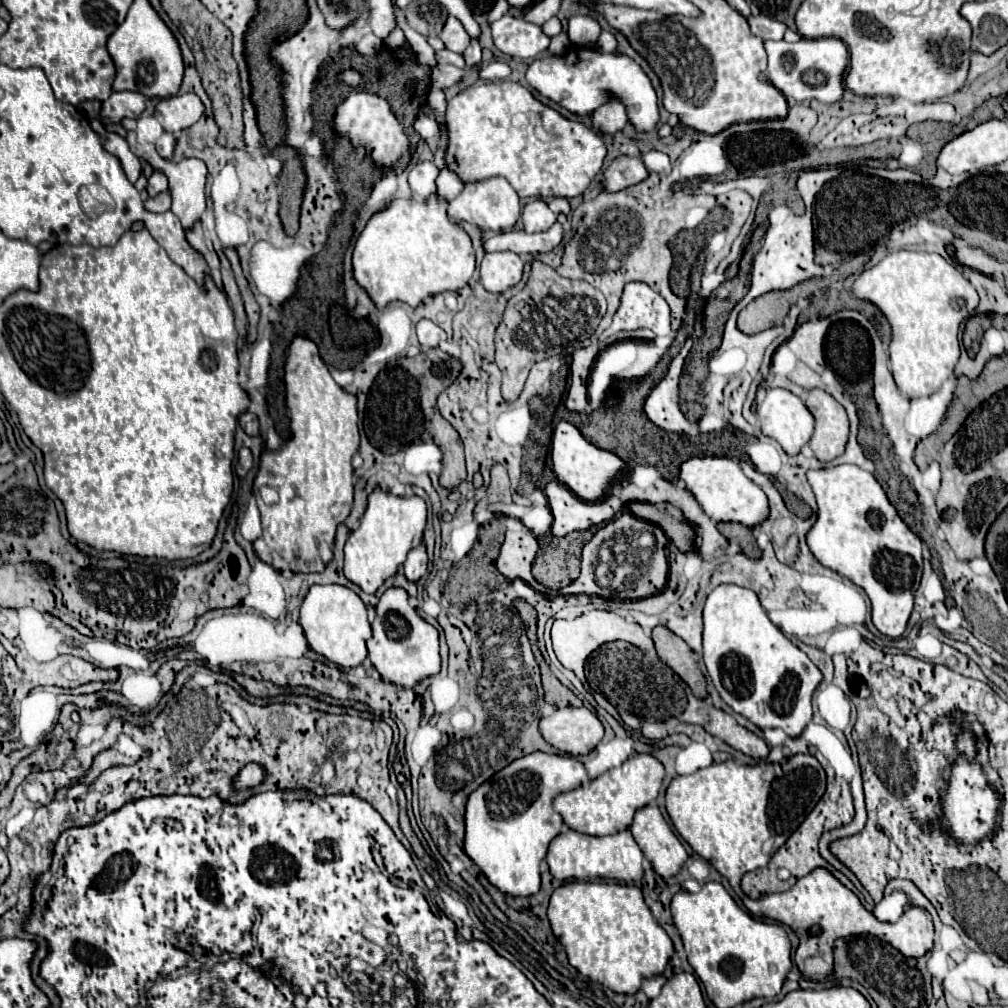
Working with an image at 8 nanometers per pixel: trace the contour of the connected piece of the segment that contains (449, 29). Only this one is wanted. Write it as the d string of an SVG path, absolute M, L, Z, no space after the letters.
M452 15L448 17L448 21L440 33L440 39L442 39L444 47L454 51L454 53L462 53L470 45L470 35L466 33L464 25Z

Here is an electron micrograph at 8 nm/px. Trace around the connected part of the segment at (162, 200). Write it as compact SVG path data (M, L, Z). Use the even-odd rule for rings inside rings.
M168 191L156 195L154 199L148 199L144 203L144 209L152 211L152 213L164 213L164 211L168 211L170 209L170 195L168 195Z

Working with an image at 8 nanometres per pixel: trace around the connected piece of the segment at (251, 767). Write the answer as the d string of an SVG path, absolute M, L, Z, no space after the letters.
M248 763L244 765L238 775L232 779L232 787L234 789L252 789L252 787L258 787L260 783L264 783L264 769L256 763Z

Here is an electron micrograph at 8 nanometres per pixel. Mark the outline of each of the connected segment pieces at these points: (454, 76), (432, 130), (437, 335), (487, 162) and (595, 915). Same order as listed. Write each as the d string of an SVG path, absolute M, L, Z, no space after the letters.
M436 65L432 69L432 73L434 73L434 85L438 85L440 89L448 89L448 87L456 85L466 75L466 71L456 65Z
M423 111L418 114L416 121L414 121L414 129L416 129L422 139L440 135L440 129L438 129L436 121Z
M420 319L416 323L416 333L418 333L418 341L420 341L422 349L434 349L434 347L438 347L438 343L442 339L446 339L446 333L428 319Z
M494 81L460 91L448 101L446 123L450 143L446 165L464 183L504 177L520 199L578 197L600 171L606 147L602 139L578 121L562 117L514 81Z
M623 882L564 883L550 897L548 919L552 933L568 953L570 965L616 993L636 993L640 981L662 973L674 953L670 937L652 917L642 891Z

